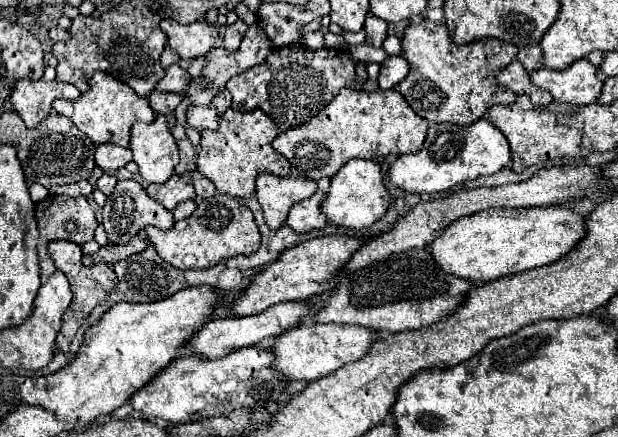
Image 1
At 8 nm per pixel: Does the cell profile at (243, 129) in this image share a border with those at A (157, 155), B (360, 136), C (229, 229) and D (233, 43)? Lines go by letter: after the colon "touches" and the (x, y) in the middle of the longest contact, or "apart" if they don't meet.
A: apart
B: touches (281, 154)
C: touches (229, 194)
D: apart

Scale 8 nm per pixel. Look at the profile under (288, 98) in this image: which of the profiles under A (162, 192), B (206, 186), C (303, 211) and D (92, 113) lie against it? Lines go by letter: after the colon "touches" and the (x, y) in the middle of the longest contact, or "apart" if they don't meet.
A: apart
B: apart
C: apart
D: apart

